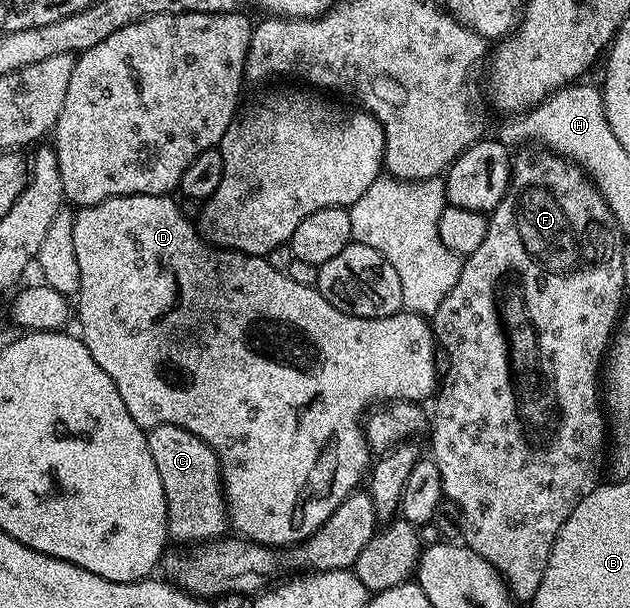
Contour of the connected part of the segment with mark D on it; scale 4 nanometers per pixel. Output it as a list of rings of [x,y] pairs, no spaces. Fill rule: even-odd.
[[[164,194],[115,196],[94,206],[82,206],[74,213],[71,240],[74,241],[74,260],[79,264],[79,288],[75,295],[75,322],[81,325],[81,330],[79,329],[81,343],[87,348],[87,352],[91,352],[91,357],[95,359],[95,364],[99,364],[99,368],[103,368],[103,372],[107,372],[107,376],[111,376],[111,384],[115,384],[115,388],[119,388],[119,396],[123,399],[123,404],[127,404],[127,412],[131,412],[131,420],[142,423],[149,428],[159,424],[175,424],[195,436],[199,436],[199,440],[203,440],[217,453],[217,462],[221,465],[221,488],[225,491],[227,518],[231,523],[232,529],[234,526],[237,529],[234,531],[240,537],[251,542],[257,542],[260,546],[272,546],[274,548],[288,548],[294,544],[304,543],[306,538],[310,538],[325,523],[327,516],[331,516],[331,512],[335,512],[335,508],[339,508],[339,504],[343,504],[343,500],[347,500],[347,496],[360,487],[357,486],[360,482],[362,485],[363,479],[370,469],[371,451],[369,445],[365,443],[363,429],[363,415],[366,411],[374,404],[388,404],[396,401],[421,404],[424,403],[424,398],[432,399],[434,397],[435,391],[439,386],[439,366],[437,370],[439,347],[437,339],[433,337],[433,327],[422,315],[408,312],[392,314],[386,318],[360,318],[359,316],[351,316],[347,312],[339,312],[339,308],[335,308],[335,304],[327,304],[327,300],[317,291],[316,286],[295,283],[294,280],[288,277],[284,269],[279,268],[279,270],[276,270],[269,263],[270,259],[268,257],[226,252],[224,249],[206,242],[201,237],[196,225],[187,216],[183,216],[180,205],[176,201],[172,202],[173,200],[172,197]]]

